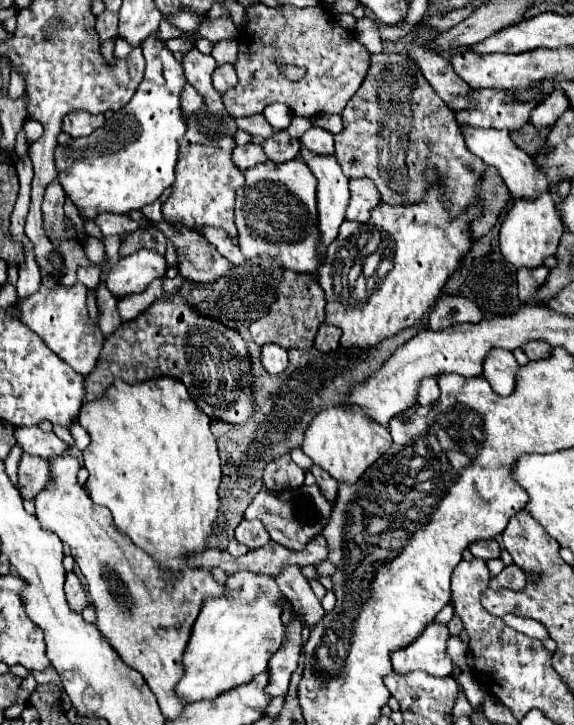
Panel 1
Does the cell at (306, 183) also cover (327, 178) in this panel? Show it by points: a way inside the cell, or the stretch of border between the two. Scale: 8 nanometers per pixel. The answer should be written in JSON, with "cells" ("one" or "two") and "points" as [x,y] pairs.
{"cells":"two","points":[[300,158],[308,164],[310,171],[312,171],[317,179],[317,226],[321,235],[317,254],[320,261]]}

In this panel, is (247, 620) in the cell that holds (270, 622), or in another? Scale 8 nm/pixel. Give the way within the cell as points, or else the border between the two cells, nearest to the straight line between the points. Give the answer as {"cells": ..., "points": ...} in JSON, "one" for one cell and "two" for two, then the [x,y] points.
{"cells":"one","points":[[259,625]]}

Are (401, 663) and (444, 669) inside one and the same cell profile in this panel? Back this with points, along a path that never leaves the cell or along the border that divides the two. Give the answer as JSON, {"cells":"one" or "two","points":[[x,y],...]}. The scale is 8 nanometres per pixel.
{"cells":"one","points":[[408,665]]}

